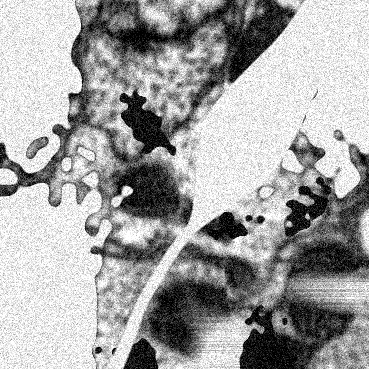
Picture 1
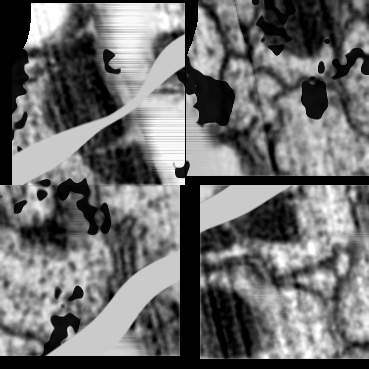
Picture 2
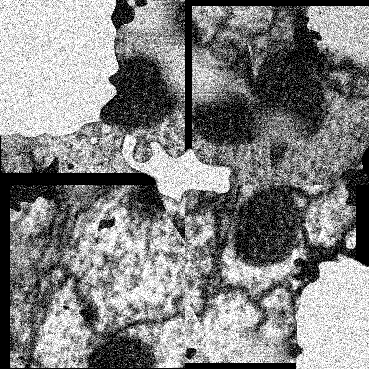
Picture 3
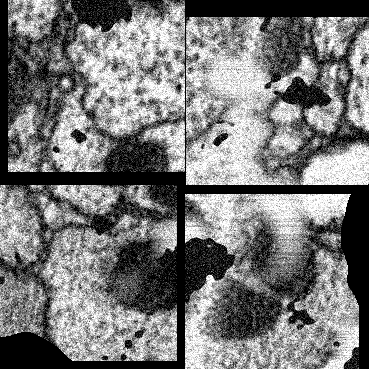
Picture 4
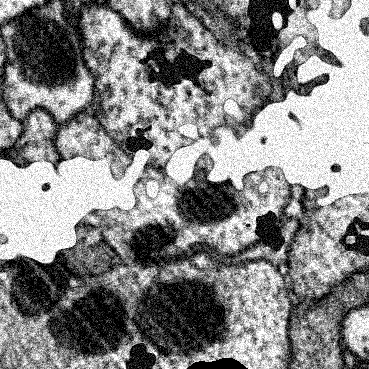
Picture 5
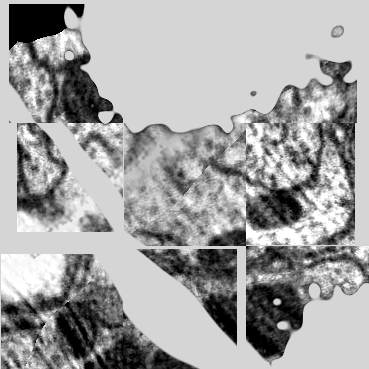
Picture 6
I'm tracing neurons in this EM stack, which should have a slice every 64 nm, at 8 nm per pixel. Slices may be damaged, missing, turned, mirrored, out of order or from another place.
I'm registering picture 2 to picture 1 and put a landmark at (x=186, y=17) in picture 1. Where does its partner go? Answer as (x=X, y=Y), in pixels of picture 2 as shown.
(x=7, y=207)

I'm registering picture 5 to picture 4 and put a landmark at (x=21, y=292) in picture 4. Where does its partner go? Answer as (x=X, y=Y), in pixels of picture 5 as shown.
(x=311, y=323)

